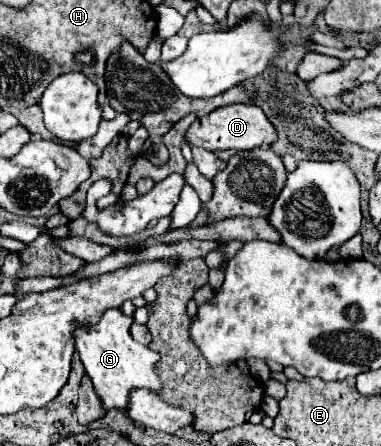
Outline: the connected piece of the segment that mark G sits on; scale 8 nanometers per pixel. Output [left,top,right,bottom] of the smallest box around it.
[74,308,162,410]

